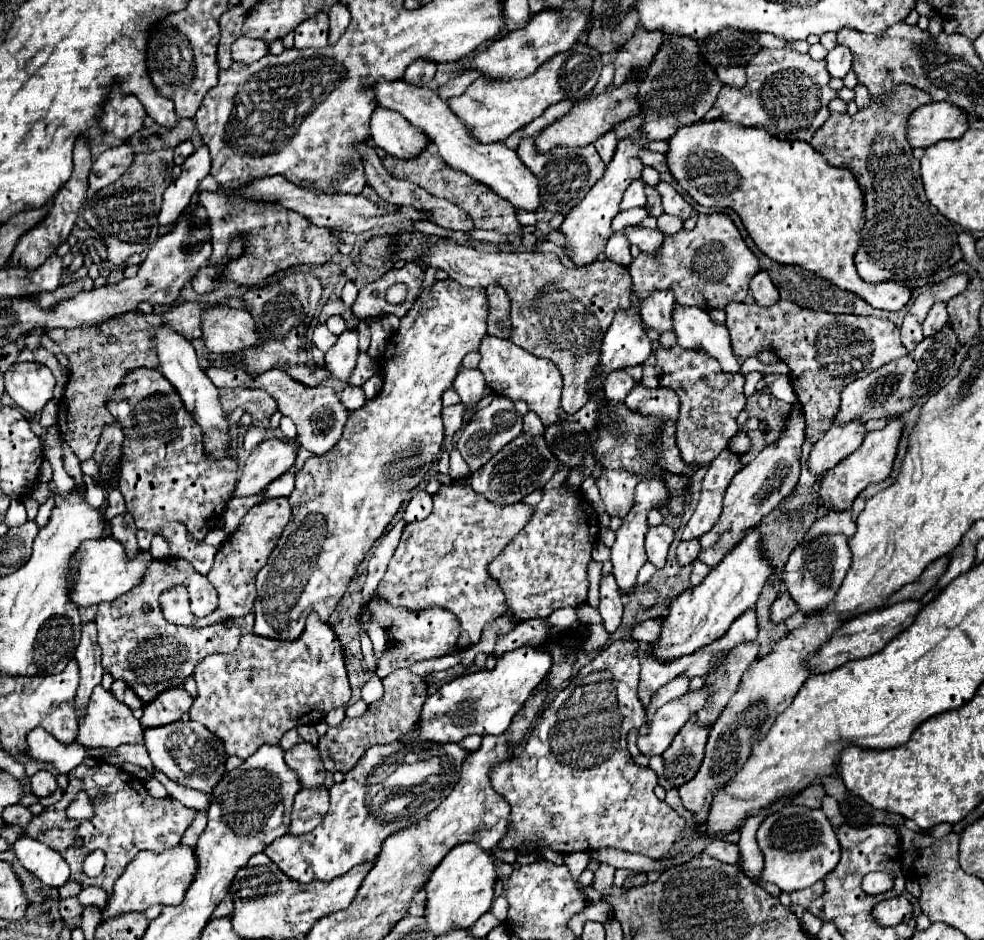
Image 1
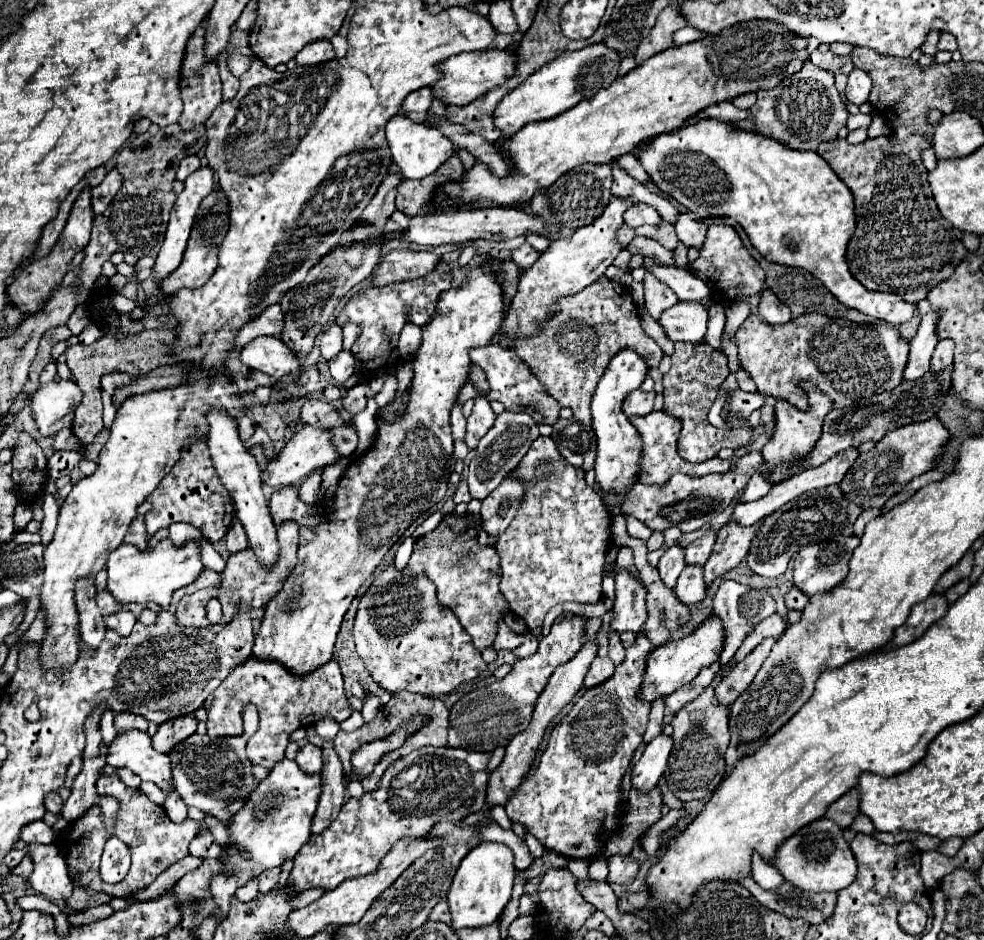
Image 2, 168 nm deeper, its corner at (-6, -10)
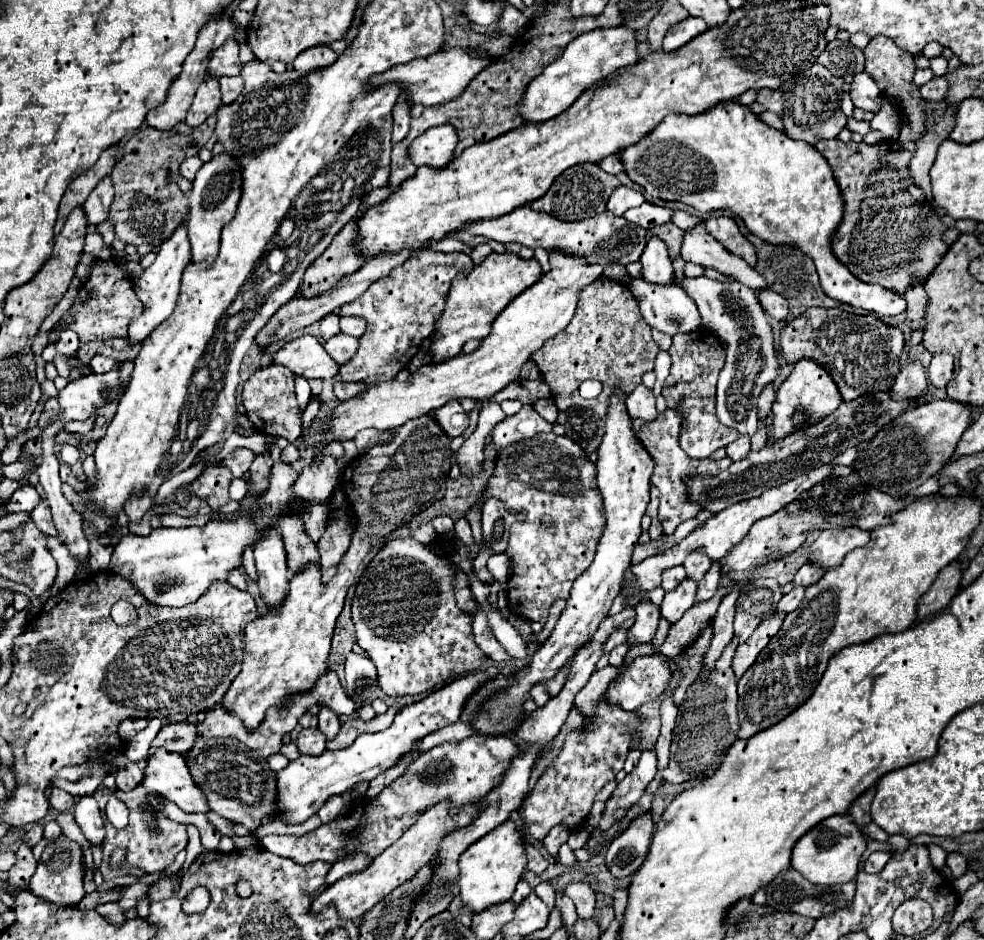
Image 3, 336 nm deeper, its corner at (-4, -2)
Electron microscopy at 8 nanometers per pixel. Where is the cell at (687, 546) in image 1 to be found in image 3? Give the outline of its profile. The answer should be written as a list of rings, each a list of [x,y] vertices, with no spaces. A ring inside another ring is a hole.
[[[685,579],[675,591],[665,593],[665,599],[661,603],[661,617],[669,623],[675,623],[683,617],[683,613],[695,603],[695,591],[697,583],[691,579]]]

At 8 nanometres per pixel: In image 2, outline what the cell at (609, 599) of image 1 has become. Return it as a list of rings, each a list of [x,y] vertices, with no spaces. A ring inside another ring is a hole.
[[[617,631],[609,635],[609,657],[613,659],[615,665],[619,665],[625,659],[625,647],[621,645],[621,639],[619,639]]]

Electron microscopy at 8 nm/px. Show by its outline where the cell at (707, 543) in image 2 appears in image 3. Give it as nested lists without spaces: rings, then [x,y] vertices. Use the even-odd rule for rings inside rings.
[[[691,551],[691,553],[687,555],[683,567],[685,567],[689,579],[699,581],[699,579],[703,579],[703,575],[709,571],[709,567],[711,567],[711,559],[707,559],[703,551]]]

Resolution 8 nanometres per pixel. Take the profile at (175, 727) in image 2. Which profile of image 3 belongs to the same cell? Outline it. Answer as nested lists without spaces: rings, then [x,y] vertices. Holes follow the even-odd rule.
[[[183,721],[183,723],[165,725],[151,743],[151,753],[155,753],[157,749],[167,749],[171,753],[185,755],[193,747],[195,739],[197,739],[197,727],[193,723]]]

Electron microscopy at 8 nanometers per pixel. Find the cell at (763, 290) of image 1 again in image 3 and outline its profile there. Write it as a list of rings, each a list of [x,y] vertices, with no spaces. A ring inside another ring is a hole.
[[[765,289],[765,291],[759,291],[759,301],[761,301],[761,307],[775,319],[785,319],[787,317],[787,299],[771,289]]]

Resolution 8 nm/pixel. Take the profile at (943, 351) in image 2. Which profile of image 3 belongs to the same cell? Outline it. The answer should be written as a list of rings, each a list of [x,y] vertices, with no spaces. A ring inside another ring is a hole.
[[[935,353],[929,365],[929,383],[935,389],[945,389],[953,379],[953,357],[949,353]]]

